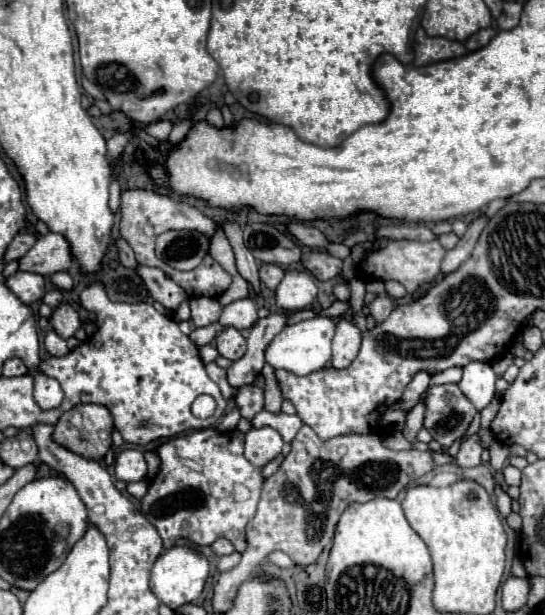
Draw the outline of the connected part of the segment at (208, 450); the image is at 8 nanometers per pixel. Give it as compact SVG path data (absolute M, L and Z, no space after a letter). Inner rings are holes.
M201 429L201 431L193 431L169 439L157 449L157 453L161 457L161 469L153 479L147 495L141 499L141 513L159 531L163 539L163 547L171 549L179 539L187 539L195 545L211 545L215 539L225 537L235 545L239 553L243 553L247 547L245 527L255 515L259 495L261 495L261 485L263 485L261 469L251 465L243 455L243 433L231 431L219 435L215 429ZM239 485L247 489L245 501L237 501L235 489Z

